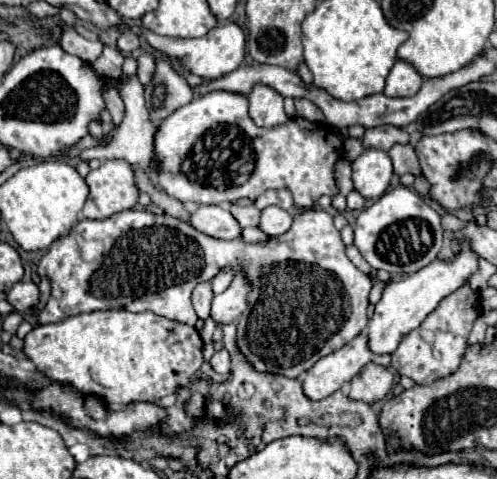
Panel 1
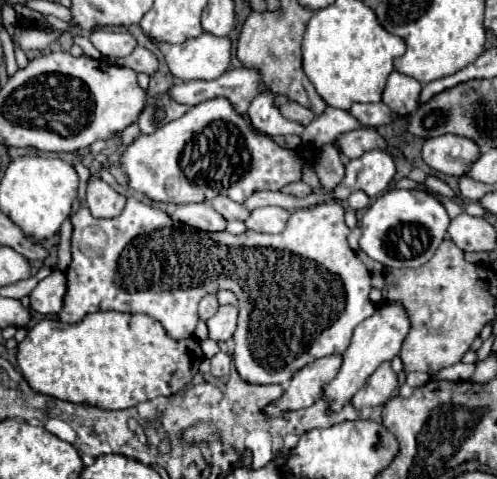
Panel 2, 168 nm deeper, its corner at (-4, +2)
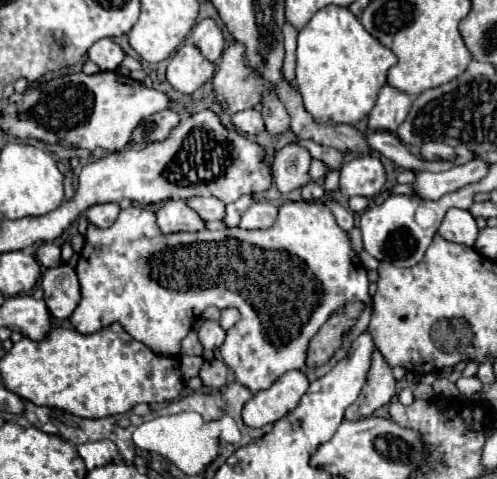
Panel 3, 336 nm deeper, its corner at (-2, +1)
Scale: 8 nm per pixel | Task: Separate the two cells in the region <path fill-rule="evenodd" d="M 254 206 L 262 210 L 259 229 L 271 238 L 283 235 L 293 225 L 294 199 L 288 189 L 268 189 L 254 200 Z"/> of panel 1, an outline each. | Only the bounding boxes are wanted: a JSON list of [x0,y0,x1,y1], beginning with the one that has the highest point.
[[254,189,295,212],[258,207,293,238]]

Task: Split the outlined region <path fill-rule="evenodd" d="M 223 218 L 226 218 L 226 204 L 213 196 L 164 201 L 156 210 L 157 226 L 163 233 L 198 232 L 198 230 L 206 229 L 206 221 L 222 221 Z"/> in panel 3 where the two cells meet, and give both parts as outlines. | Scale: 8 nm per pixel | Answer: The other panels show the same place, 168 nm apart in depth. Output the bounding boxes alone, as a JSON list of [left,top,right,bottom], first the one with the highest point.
[[186,196,226,221],[156,200,206,233]]

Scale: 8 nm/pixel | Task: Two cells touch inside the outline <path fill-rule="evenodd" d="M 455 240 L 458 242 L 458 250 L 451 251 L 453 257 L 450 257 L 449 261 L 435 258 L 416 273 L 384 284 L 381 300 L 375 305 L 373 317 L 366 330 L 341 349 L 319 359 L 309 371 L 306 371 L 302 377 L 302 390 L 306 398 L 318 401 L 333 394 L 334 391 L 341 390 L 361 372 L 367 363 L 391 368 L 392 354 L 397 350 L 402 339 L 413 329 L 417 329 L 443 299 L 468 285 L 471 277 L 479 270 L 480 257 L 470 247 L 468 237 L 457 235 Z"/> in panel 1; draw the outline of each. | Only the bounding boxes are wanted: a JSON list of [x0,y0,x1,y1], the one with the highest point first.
[[365,235,480,355],[302,331,392,401]]

